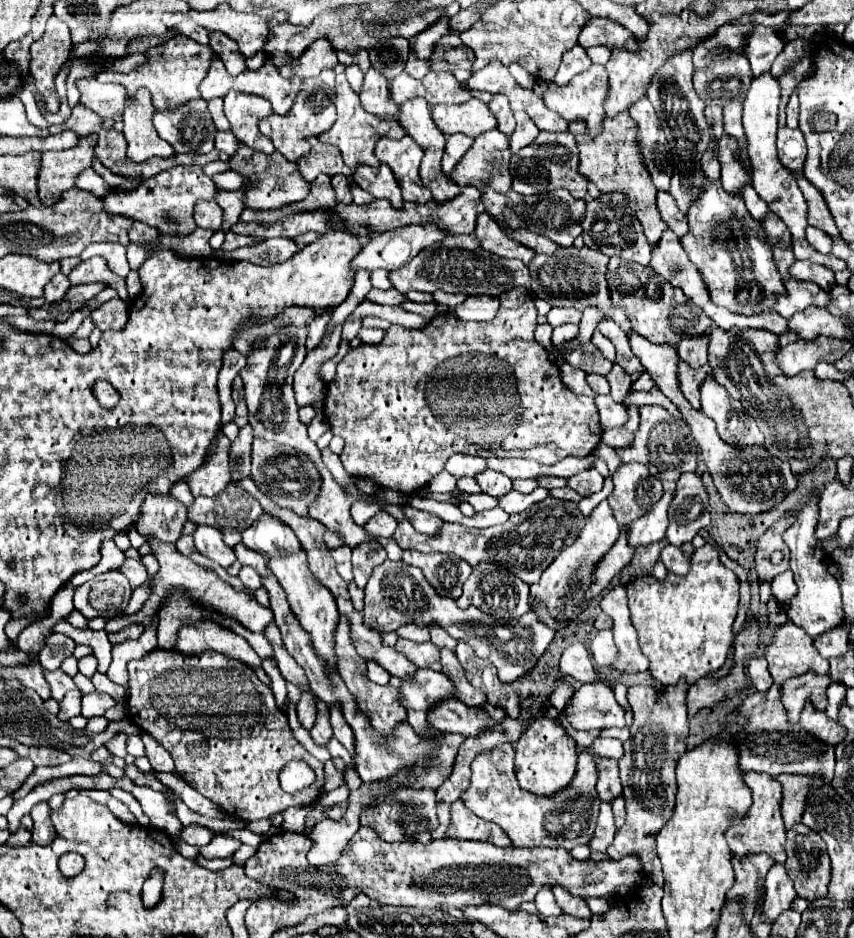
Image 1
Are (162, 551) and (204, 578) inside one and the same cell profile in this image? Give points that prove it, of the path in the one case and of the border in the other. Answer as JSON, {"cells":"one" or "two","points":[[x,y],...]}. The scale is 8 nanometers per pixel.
{"cells":"one","points":[[182,568]]}

